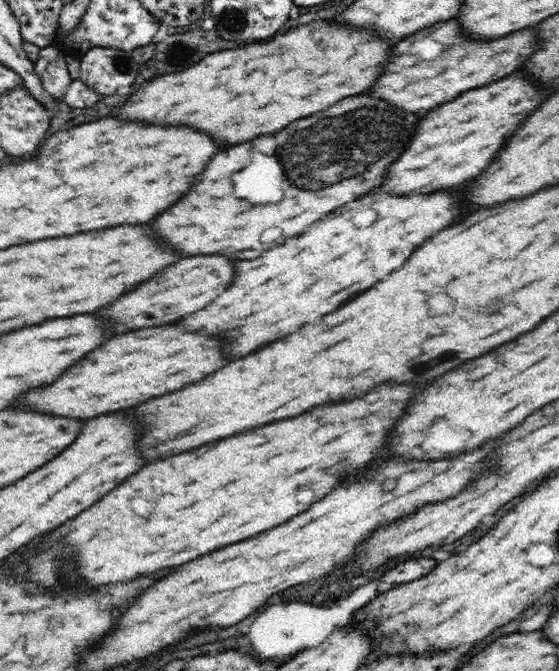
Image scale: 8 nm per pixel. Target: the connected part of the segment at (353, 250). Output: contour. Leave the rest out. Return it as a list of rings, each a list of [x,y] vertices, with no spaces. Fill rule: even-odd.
[[[434,192],[434,194],[418,194],[418,196],[396,196],[396,194],[372,194],[360,200],[348,202],[334,210],[330,216],[320,220],[316,226],[310,226],[306,232],[288,238],[284,246],[276,246],[264,252],[256,260],[242,260],[236,262],[236,278],[216,302],[198,310],[196,314],[184,316],[178,326],[190,332],[206,332],[220,340],[230,342],[226,352],[240,358],[248,356],[252,350],[278,340],[286,338],[288,334],[300,330],[308,322],[320,322],[324,314],[340,308],[346,300],[354,298],[356,294],[372,288],[376,282],[382,282],[392,272],[400,270],[410,254],[430,236],[436,232],[452,226],[462,216],[464,202],[452,192]]]

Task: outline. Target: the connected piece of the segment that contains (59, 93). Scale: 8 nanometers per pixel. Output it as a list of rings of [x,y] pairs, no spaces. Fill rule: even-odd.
[[[54,44],[44,47],[35,62],[34,70],[40,77],[46,92],[60,100],[67,91],[68,85],[73,81],[66,68],[65,54]]]

